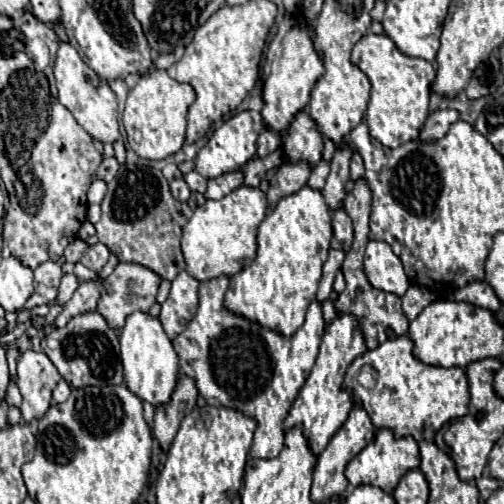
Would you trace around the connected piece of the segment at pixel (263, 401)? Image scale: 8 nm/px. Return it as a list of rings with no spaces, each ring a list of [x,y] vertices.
[[[218,276],[200,284],[196,314],[172,344],[180,356],[180,370],[188,378],[194,378],[200,396],[210,406],[230,406],[258,422],[250,456],[276,458],[284,448],[284,418],[318,356],[326,326],[322,304],[312,300],[304,326],[292,336],[284,336],[230,312],[224,306],[228,280],[228,276]]]

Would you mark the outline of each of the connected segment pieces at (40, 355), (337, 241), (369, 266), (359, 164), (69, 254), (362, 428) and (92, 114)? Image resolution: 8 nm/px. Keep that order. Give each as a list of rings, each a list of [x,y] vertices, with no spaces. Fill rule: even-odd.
[[[26,350],[20,354],[20,358],[18,358],[18,388],[20,388],[20,394],[24,398],[20,412],[22,412],[22,420],[26,424],[30,424],[32,420],[40,420],[46,414],[46,410],[50,408],[52,390],[56,388],[56,384],[60,380],[62,380],[62,376],[58,374],[56,366],[50,362],[50,358],[44,352]]]
[[[336,210],[334,212],[334,216],[332,216],[332,228],[334,228],[332,248],[348,250],[352,246],[352,240],[354,240],[354,226],[350,222],[350,216],[344,210]]]
[[[368,242],[364,272],[368,282],[382,292],[402,296],[410,286],[402,260],[390,250],[390,246],[386,246],[386,242]]]
[[[354,150],[352,162],[350,162],[350,178],[358,180],[362,176],[364,176],[364,162],[362,162],[362,156],[358,154],[358,150]]]
[[[76,238],[74,242],[70,242],[68,244],[68,248],[64,250],[64,258],[66,258],[66,262],[78,262],[80,260],[80,256],[82,256],[82,252],[88,248],[88,244],[84,242],[84,240],[80,240],[80,238]]]
[[[356,402],[348,414],[348,420],[340,426],[340,430],[332,436],[332,440],[328,442],[328,446],[324,448],[324,452],[318,456],[318,464],[314,468],[314,482],[312,482],[312,500],[314,502],[324,502],[332,496],[344,496],[346,488],[348,488],[348,480],[344,476],[344,468],[346,464],[374,438],[374,424],[370,420],[370,416],[364,412],[362,404]]]
[[[66,42],[58,48],[58,58],[54,62],[54,76],[58,86],[58,100],[72,112],[76,122],[98,142],[114,144],[120,142],[120,126],[118,126],[118,100],[106,80],[98,78],[92,68],[84,64],[80,54]]]

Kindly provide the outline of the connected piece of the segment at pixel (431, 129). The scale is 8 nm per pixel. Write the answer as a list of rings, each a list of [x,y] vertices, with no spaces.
[[[444,108],[444,110],[434,110],[426,124],[424,124],[424,130],[420,132],[420,140],[438,140],[442,138],[448,128],[460,120],[460,112],[458,110],[450,110],[450,108]]]

